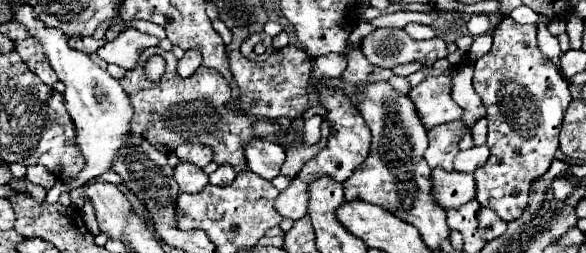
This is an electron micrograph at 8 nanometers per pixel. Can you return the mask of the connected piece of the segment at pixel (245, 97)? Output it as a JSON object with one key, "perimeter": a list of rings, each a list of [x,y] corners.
{"perimeter":[[[284,46],[282,50],[274,50],[268,60],[252,62],[240,54],[240,50],[226,50],[232,78],[240,90],[240,108],[250,116],[264,118],[300,118],[308,106],[308,78],[310,78],[310,58],[298,46]]]}

